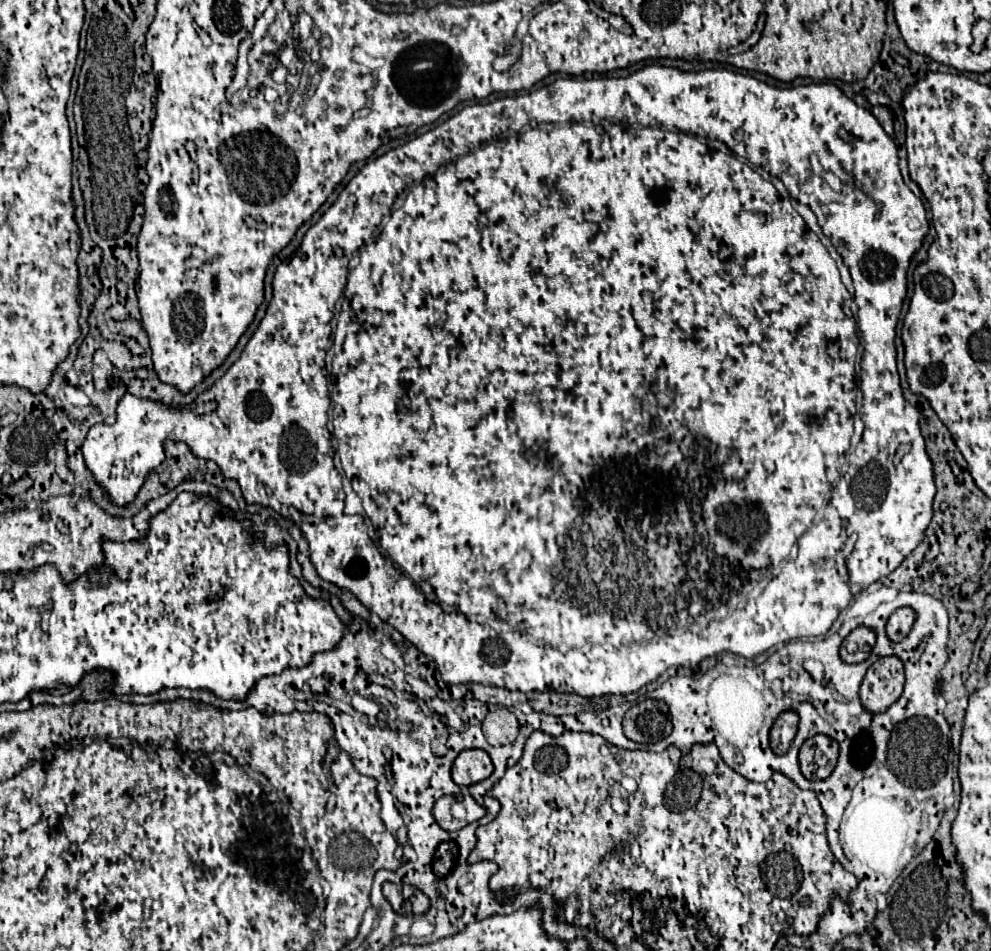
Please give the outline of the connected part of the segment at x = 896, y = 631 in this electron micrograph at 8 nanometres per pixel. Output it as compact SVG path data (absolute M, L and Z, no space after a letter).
M908 607L896 609L896 611L890 615L888 623L886 623L886 635L888 635L888 639L890 639L892 643L900 643L900 641L910 633L914 617L916 617L916 615L914 615L912 609L908 609Z

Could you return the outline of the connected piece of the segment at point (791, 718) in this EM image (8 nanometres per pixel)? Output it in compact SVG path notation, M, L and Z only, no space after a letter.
M788 709L788 711L782 711L780 717L774 721L772 729L770 729L770 747L776 755L782 755L790 749L792 745L792 739L798 731L798 713Z

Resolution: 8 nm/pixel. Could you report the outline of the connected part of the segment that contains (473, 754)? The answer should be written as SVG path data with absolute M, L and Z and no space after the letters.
M466 749L462 751L452 765L452 779L460 787L468 787L480 783L492 775L494 767L486 751L482 749Z

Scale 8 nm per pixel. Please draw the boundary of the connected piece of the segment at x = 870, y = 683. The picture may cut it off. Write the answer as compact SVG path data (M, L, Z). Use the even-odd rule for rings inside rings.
M880 657L866 671L860 685L860 701L868 713L884 713L904 687L904 667L898 657Z

